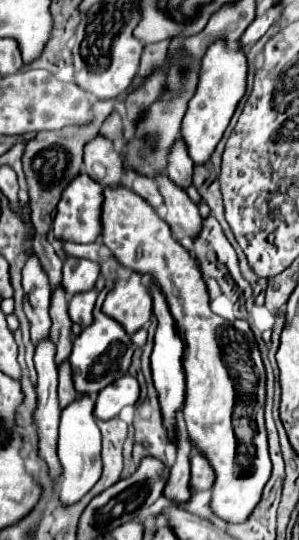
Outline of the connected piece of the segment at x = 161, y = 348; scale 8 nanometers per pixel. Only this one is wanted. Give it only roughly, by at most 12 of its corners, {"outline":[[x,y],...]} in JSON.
{"outline":[[153,285],[159,321],[151,353],[153,383],[169,437],[185,399],[177,335],[163,293]]}

